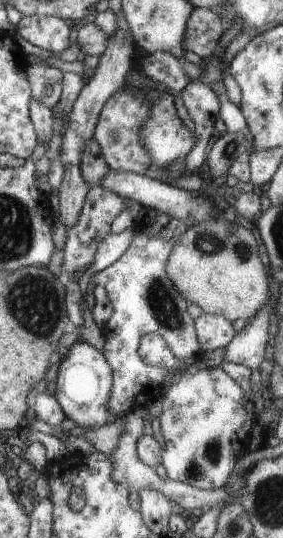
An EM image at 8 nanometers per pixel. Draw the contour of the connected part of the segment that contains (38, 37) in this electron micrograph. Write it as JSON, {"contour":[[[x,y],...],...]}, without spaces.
{"contour":[[[23,16],[17,25],[17,33],[30,44],[57,53],[70,44],[71,23],[58,16]]]}

